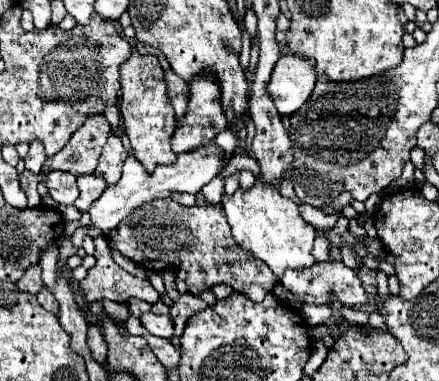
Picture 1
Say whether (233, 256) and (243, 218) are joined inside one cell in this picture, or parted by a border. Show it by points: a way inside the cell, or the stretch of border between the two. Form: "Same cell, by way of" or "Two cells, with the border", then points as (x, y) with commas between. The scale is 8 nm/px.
Two cells, with the border (223, 210), (228, 219), (234, 242), (242, 250), (252, 254), (256, 260), (265, 264), (280, 278)

